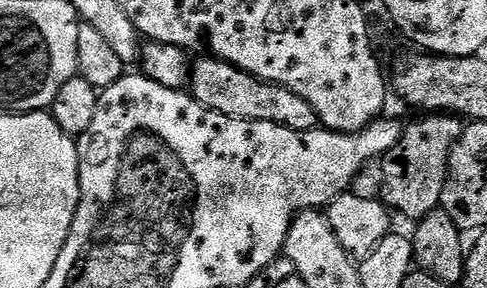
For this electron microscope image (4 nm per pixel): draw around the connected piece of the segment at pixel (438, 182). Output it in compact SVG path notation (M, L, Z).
M426 115L423 121L415 125L407 124L396 147L389 149L381 158L382 194L381 200L395 214L421 219L433 213L441 203L446 172L449 165L449 153L460 139L463 122L454 115Z

